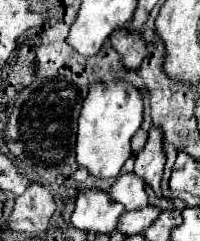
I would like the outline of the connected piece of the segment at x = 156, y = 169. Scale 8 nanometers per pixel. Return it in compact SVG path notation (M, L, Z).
M152 127L146 145L136 155L134 173L140 175L156 191L156 195L160 195L160 181L162 181L164 163L166 163L166 153L162 147L162 129Z

